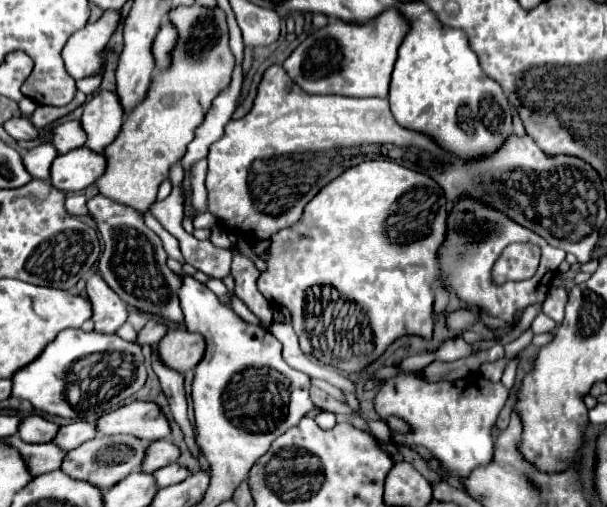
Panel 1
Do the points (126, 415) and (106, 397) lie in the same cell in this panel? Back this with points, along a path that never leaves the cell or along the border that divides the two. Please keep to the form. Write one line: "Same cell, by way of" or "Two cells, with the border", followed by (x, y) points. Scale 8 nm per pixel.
Two cells, with the border (98, 417), (101, 414), (104, 414), (105, 412), (110, 412), (114, 409), (117, 409), (119, 406), (121, 406), (121, 404), (123, 404)

